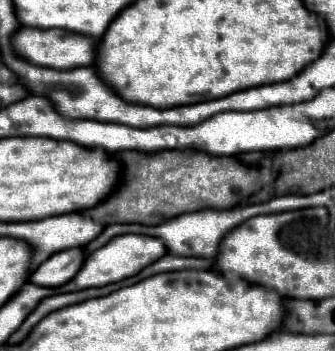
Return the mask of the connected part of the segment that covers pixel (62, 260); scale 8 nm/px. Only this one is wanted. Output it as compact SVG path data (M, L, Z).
M67 249L51 255L47 261L43 261L37 271L29 277L31 283L41 287L61 287L73 273L77 273L77 267L81 267L81 261L85 261L85 255L81 249Z

